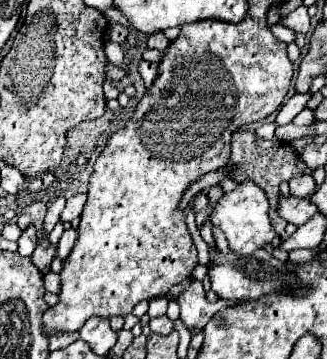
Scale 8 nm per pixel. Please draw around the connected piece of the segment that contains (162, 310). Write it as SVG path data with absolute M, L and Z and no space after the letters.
M158 297L149 301L148 315L150 317L159 317L165 315L168 308L168 299L166 297Z

